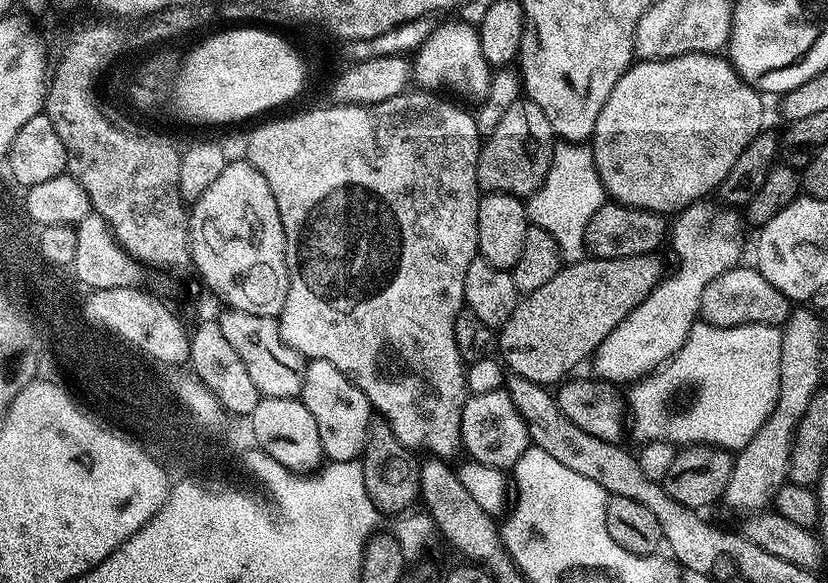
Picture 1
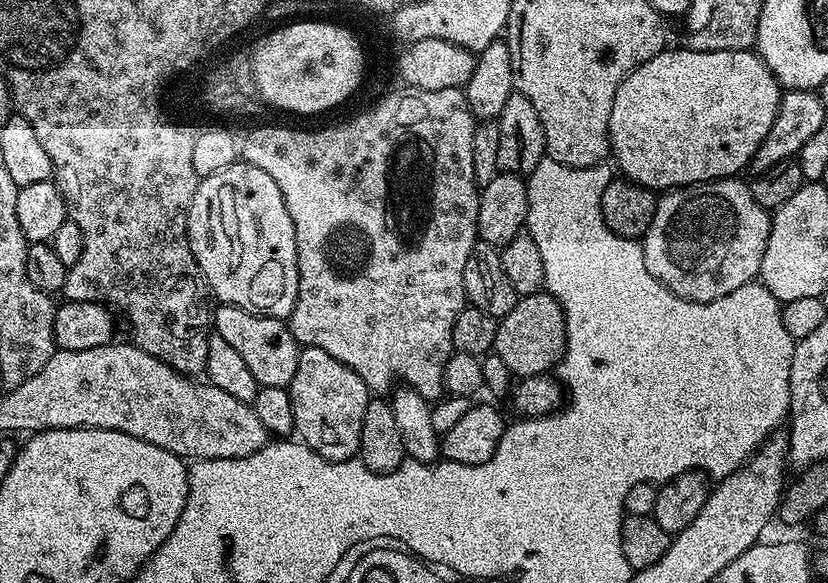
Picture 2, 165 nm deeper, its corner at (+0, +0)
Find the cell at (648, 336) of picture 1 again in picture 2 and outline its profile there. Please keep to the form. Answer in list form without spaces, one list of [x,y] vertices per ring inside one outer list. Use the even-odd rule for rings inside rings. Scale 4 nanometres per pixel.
[[[740,178],[709,180],[707,184],[690,184],[686,190],[668,190],[657,199],[652,225],[642,237],[646,270],[682,298],[694,302],[717,300],[759,277],[771,229],[769,209],[752,197],[751,187]]]

